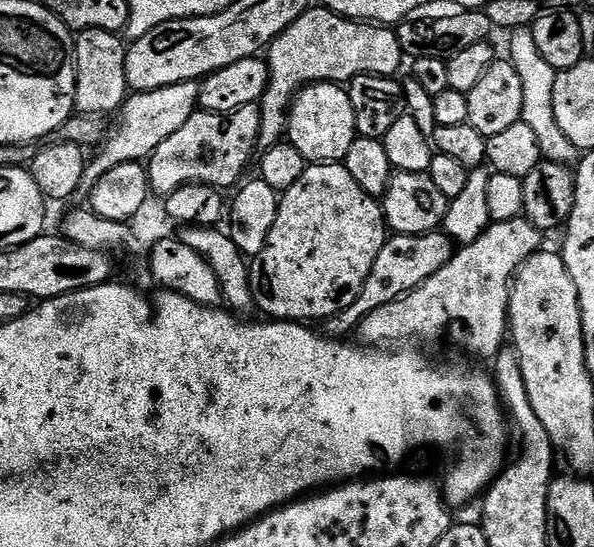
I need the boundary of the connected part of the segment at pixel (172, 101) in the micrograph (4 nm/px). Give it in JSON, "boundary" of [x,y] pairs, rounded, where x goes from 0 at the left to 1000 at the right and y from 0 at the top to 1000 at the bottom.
{"boundary":[[[332,150],[283,155],[276,163],[221,172],[202,197],[205,219],[200,221],[199,234],[173,252],[146,296],[141,324],[131,340],[131,356],[150,358],[162,331],[168,331],[168,324],[175,324],[182,309],[195,309],[195,302],[251,293],[253,282],[269,265],[276,265],[276,258],[283,258],[283,250],[290,250],[296,236],[305,236],[310,221],[316,221],[316,214],[323,214],[332,201],[335,201]]]}

